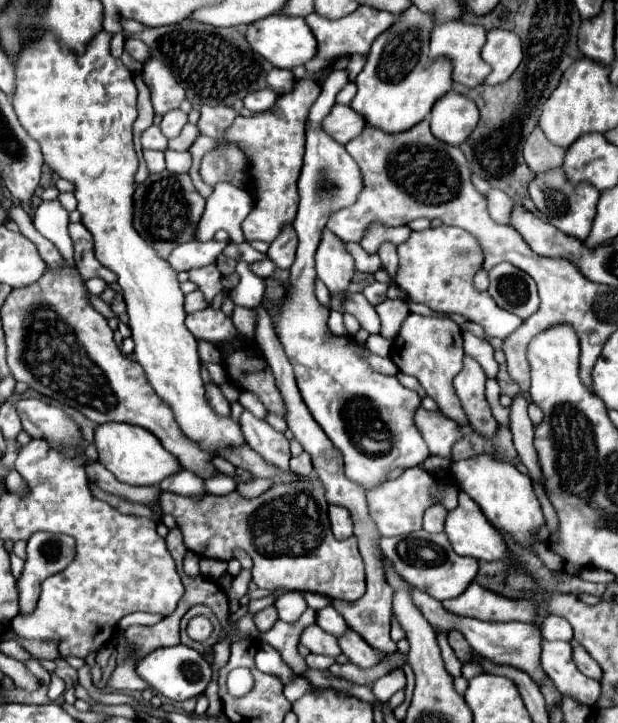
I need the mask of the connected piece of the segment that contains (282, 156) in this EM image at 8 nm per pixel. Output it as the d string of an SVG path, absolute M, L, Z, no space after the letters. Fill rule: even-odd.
M309 79L297 81L291 93L279 97L271 111L255 113L253 117L237 115L233 125L225 131L227 143L235 143L239 151L247 157L247 189L253 197L253 209L242 222L241 228L247 241L259 239L271 243L275 233L281 231L285 223L293 223L299 205L297 179L305 155L305 119L309 107L319 97L321 87Z

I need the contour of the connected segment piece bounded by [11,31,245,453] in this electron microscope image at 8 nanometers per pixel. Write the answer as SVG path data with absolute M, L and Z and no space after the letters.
M51 31L45 35L35 35L19 49L15 55L15 95L13 107L23 125L23 129L41 145L43 161L61 179L75 185L77 211L81 213L81 223L91 231L95 241L95 255L99 263L117 275L117 283L123 291L127 305L131 337L135 341L133 359L145 369L147 379L155 393L173 409L179 427L197 441L205 451L215 453L217 447L241 445L245 443L241 427L231 419L223 419L211 411L205 401L205 387L199 375L201 361L197 355L197 341L185 327L183 291L177 281L175 269L157 255L157 251L133 229L133 193L135 193L135 173L139 167L137 153L133 149L133 123L137 119L137 87L133 83L133 73L109 53L111 33L99 31L87 43L83 53L73 53Z

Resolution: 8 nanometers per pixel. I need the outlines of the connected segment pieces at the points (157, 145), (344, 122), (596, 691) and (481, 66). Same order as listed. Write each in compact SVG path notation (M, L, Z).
M151 125L143 133L141 143L143 143L143 149L159 149L159 151L167 149L167 137L161 133L161 129L157 125Z
M335 105L331 109L331 115L323 121L323 127L327 127L327 133L333 139L339 139L339 143L347 143L361 135L365 129L365 119L359 115L351 105Z
M545 641L541 653L541 665L561 695L567 695L577 703L589 707L593 707L595 701L601 697L601 683L595 679L587 679L577 669L573 661L571 643Z
M461 21L439 23L437 27L433 27L433 33L431 33L429 57L431 59L441 57L441 55L449 57L451 63L453 63L453 81L459 81L467 87L477 87L491 73L491 67L487 67L487 63L483 63L483 59L481 59L485 35L487 35L487 31L481 25L467 25L467 23L461 23Z

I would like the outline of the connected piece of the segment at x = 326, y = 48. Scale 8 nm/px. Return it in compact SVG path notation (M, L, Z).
M359 7L355 13L351 13L347 17L341 17L341 19L327 19L319 13L311 13L305 21L311 27L311 31L313 31L313 35L319 43L317 57L311 61L311 65L307 65L307 71L315 73L315 71L321 71L321 69L329 67L339 55L345 55L345 53L349 53L349 55L353 55L353 53L367 55L375 37L379 33L383 33L387 27L391 27L391 23L395 21L395 15L391 15L387 11L377 11L377 9L371 9L371 7Z

